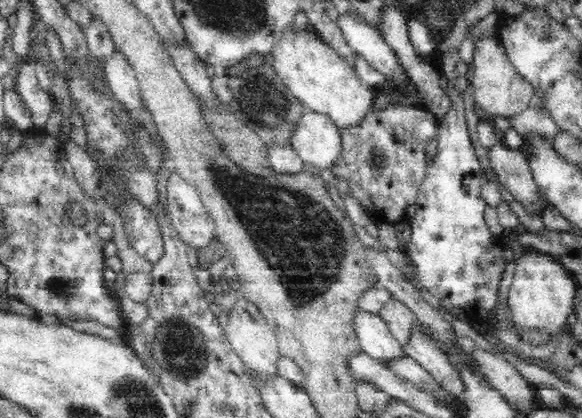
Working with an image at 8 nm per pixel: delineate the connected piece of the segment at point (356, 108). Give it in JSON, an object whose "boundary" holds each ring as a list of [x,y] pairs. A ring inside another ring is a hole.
{"boundary":[[[307,29],[300,32],[288,30],[280,44],[272,52],[274,69],[289,93],[310,111],[321,112],[336,128],[354,128],[364,122],[364,118],[373,111],[376,89],[362,80],[353,68],[327,44],[320,42]]]}

